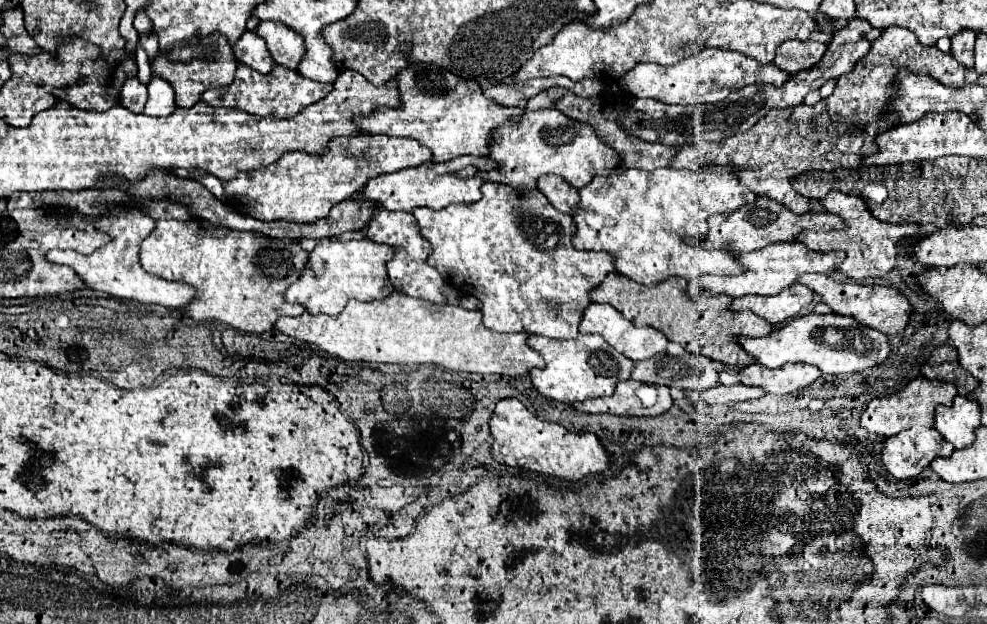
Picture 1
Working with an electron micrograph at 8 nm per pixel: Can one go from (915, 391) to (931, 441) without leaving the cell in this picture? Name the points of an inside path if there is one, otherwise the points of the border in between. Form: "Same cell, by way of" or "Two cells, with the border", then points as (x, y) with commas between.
Two cells, with the border (886, 438), (892, 437), (893, 435), (898, 435), (901, 431), (912, 429), (915, 427), (934, 428)

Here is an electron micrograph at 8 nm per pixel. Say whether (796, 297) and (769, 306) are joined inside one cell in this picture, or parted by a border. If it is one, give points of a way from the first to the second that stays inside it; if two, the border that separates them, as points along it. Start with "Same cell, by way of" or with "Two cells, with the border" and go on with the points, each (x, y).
Same cell, by way of (783, 303)

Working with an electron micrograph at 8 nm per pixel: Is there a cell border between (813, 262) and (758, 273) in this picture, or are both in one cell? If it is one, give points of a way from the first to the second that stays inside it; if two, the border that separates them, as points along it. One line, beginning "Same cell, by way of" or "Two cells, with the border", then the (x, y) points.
Same cell, by way of (763, 277)

